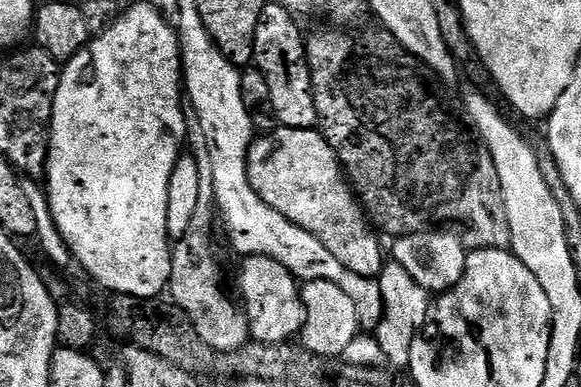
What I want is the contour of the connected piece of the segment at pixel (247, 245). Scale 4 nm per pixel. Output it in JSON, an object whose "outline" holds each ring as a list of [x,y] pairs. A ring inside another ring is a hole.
{"outline":[[[205,30],[197,31],[190,36],[190,48],[188,44],[188,67],[184,72],[184,90],[188,95],[189,105],[191,102],[195,110],[198,111],[196,124],[203,128],[204,135],[208,140],[208,151],[212,154],[214,199],[217,209],[220,211],[221,219],[223,216],[226,219],[227,226],[234,231],[230,240],[234,243],[235,250],[239,252],[239,257],[267,256],[276,262],[280,262],[280,266],[287,268],[299,281],[327,280],[336,286],[340,286],[340,290],[344,290],[344,294],[348,294],[348,298],[352,298],[352,302],[356,306],[359,325],[366,330],[377,329],[378,323],[382,320],[383,310],[382,290],[377,279],[369,280],[352,270],[348,270],[340,262],[340,258],[332,255],[319,240],[312,234],[308,234],[308,230],[288,222],[288,218],[284,218],[284,214],[276,214],[276,210],[272,210],[272,206],[268,206],[268,202],[264,202],[260,198],[260,194],[256,194],[256,190],[252,190],[250,179],[246,173],[246,159],[250,153],[250,145],[256,139],[256,131],[254,132],[256,120],[244,102],[242,72],[234,67],[231,60],[224,58],[222,51],[214,45],[214,39]]]}

